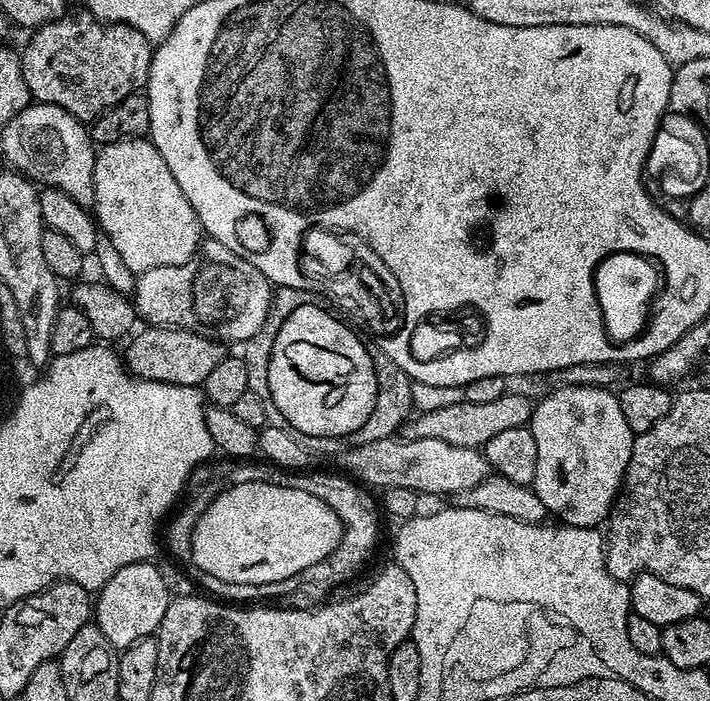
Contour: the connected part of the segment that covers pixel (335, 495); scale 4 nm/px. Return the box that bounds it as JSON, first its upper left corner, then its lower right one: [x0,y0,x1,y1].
[167,458,380,597]

